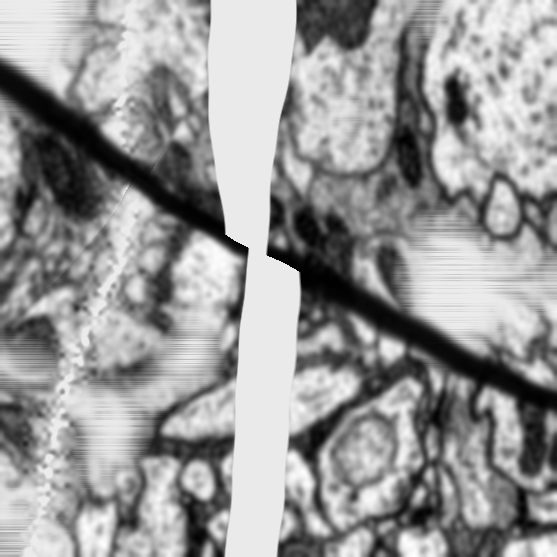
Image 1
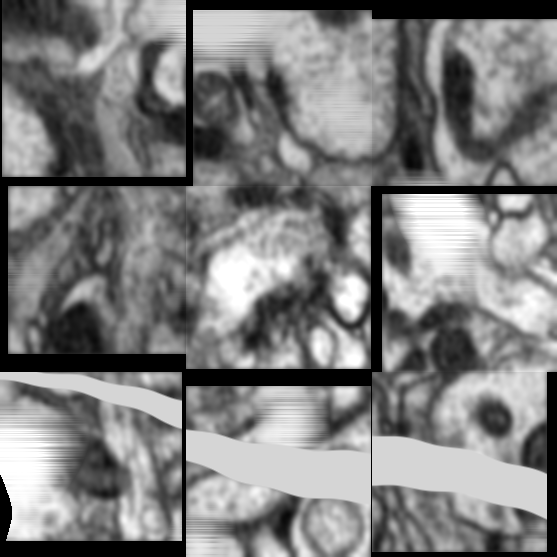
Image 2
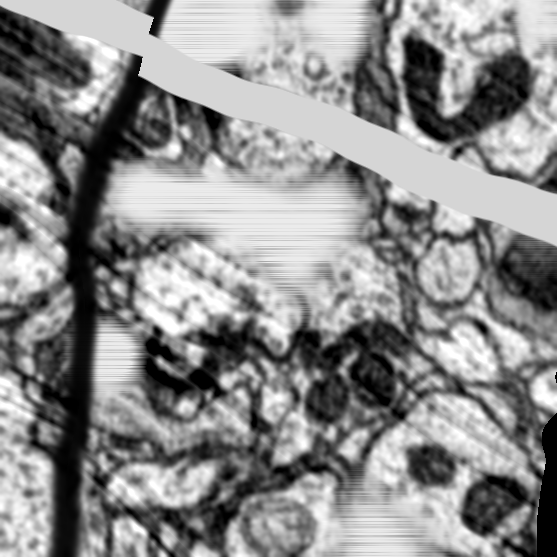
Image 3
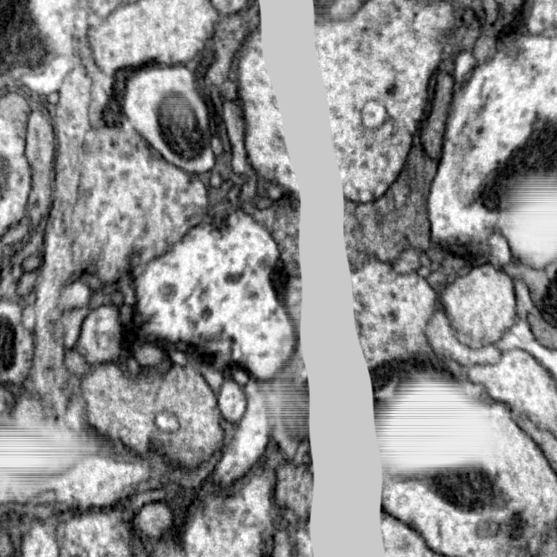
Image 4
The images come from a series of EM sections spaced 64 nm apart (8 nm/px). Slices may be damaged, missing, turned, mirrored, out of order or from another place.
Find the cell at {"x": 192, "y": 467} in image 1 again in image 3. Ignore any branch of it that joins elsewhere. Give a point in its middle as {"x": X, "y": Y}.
{"x": 169, "y": 536}

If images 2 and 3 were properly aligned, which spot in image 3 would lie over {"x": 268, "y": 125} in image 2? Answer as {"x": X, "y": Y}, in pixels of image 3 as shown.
{"x": 195, "y": 141}

